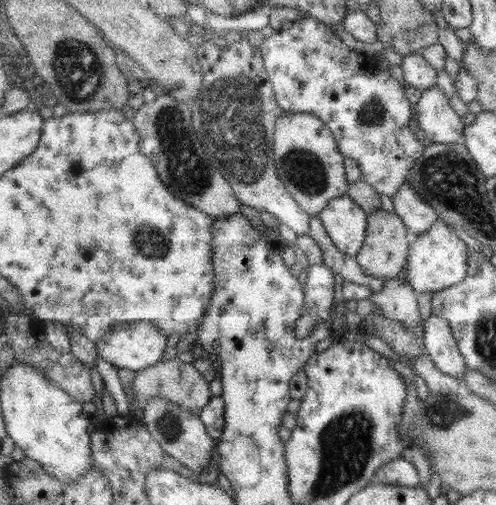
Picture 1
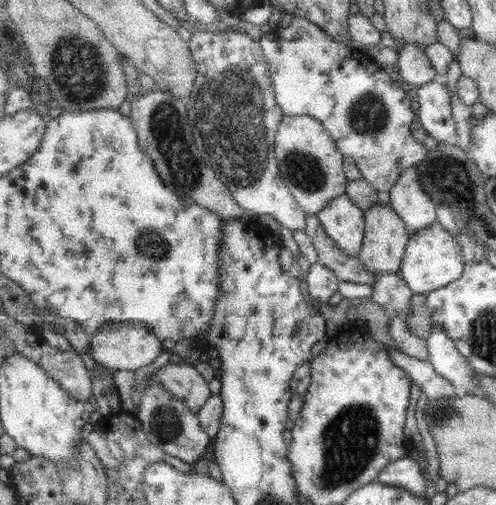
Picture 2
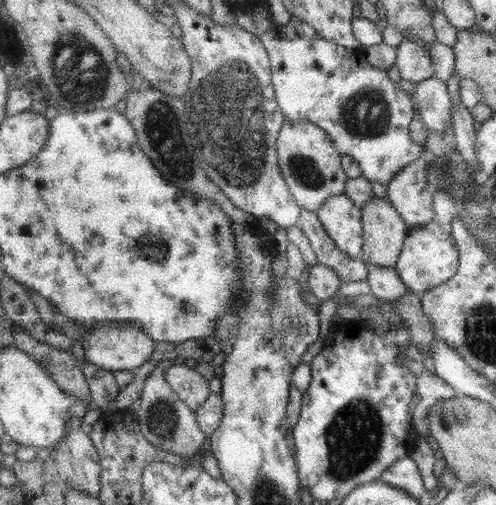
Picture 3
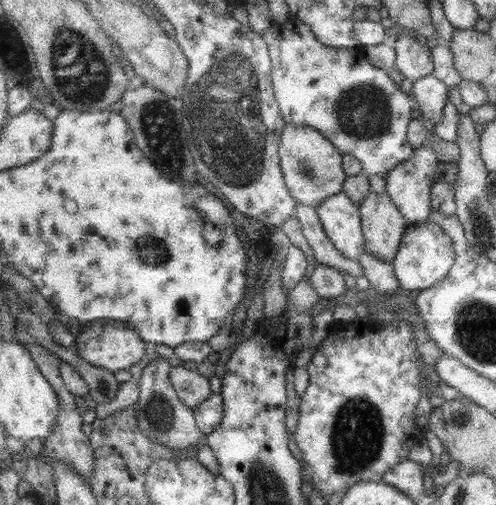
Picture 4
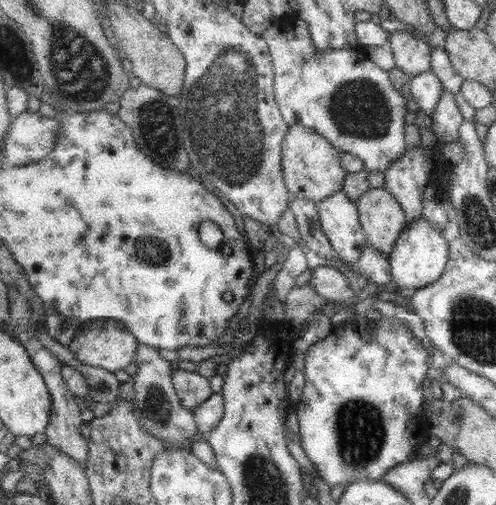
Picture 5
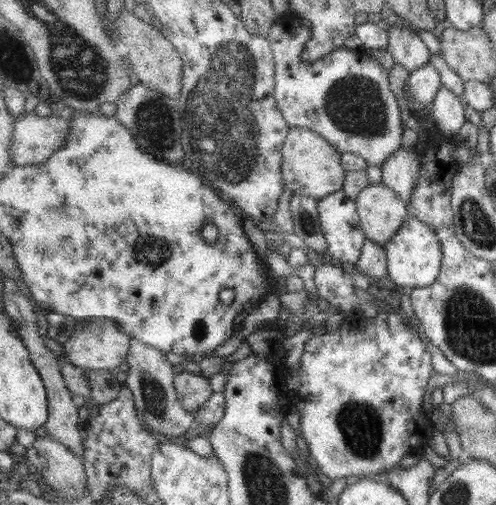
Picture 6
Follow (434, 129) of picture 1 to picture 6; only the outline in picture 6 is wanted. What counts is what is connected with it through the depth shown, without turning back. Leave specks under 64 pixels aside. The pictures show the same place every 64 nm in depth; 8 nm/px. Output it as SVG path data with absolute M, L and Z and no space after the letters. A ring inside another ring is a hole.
M425 64L423 68L409 74L408 90L425 106L431 106L437 98L437 92L441 89L442 78L435 66Z

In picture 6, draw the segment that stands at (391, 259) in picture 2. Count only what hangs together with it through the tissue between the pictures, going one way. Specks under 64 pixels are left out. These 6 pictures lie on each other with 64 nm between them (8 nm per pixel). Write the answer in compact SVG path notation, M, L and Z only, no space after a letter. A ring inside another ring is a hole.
M383 181L363 188L356 202L366 238L385 249L409 217L408 205Z

